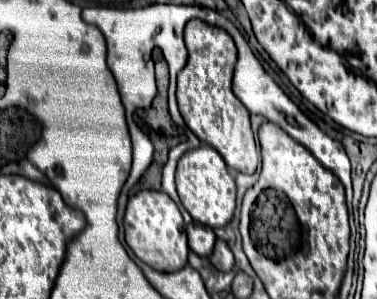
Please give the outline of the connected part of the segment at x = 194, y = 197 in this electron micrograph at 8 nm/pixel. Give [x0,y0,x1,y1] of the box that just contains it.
[177,146,235,228]

